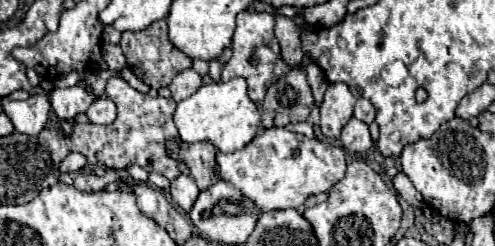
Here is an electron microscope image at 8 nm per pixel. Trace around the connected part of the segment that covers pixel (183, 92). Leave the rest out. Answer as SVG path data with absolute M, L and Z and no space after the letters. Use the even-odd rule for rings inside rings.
M186 68L184 72L178 72L174 76L174 80L170 82L170 92L172 92L172 98L176 102L192 96L198 88L202 86L202 76L194 70L194 68Z

